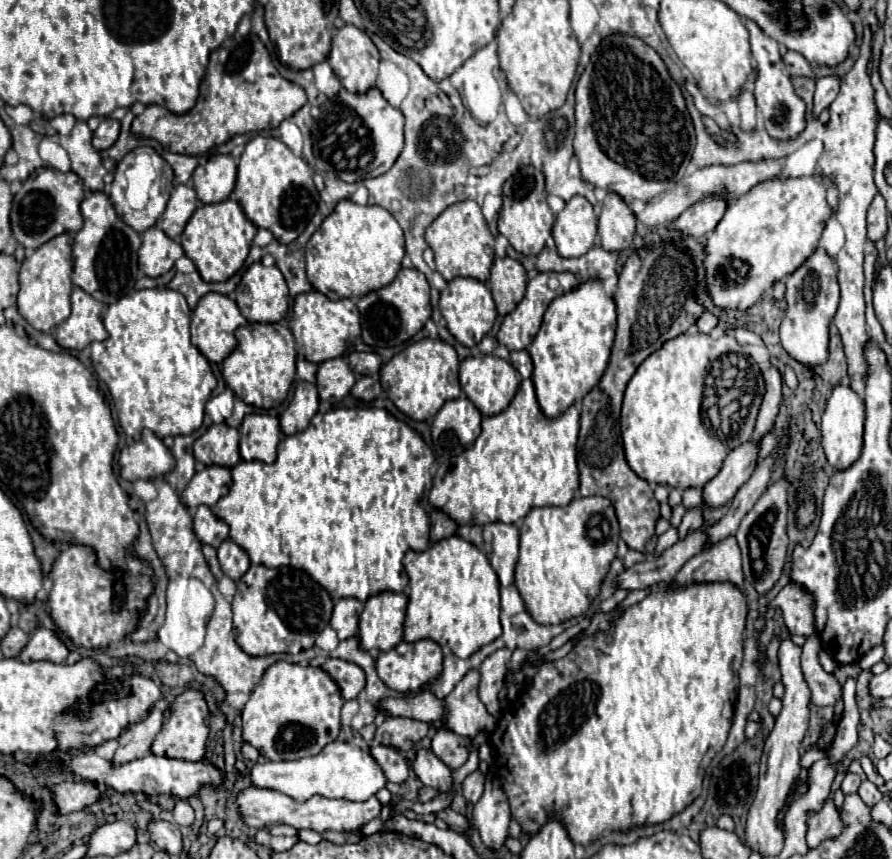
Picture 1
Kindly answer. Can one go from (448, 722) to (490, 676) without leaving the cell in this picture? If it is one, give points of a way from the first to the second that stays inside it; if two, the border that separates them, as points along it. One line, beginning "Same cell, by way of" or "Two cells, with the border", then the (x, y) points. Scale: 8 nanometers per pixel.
Two cells, with the border (478, 669), (480, 675), (480, 681), (477, 687), (479, 699), (487, 708), (487, 711), (493, 717), (495, 717), (495, 719), (498, 719), (499, 721)

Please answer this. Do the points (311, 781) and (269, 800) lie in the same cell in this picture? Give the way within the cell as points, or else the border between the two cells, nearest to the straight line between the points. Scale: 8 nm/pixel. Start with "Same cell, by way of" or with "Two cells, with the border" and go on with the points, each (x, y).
Two cells, with the border (253, 786), (279, 791), (279, 793), (284, 793), (295, 799), (295, 801), (300, 802), (308, 801), (315, 795), (322, 795), (323, 797), (333, 799)

